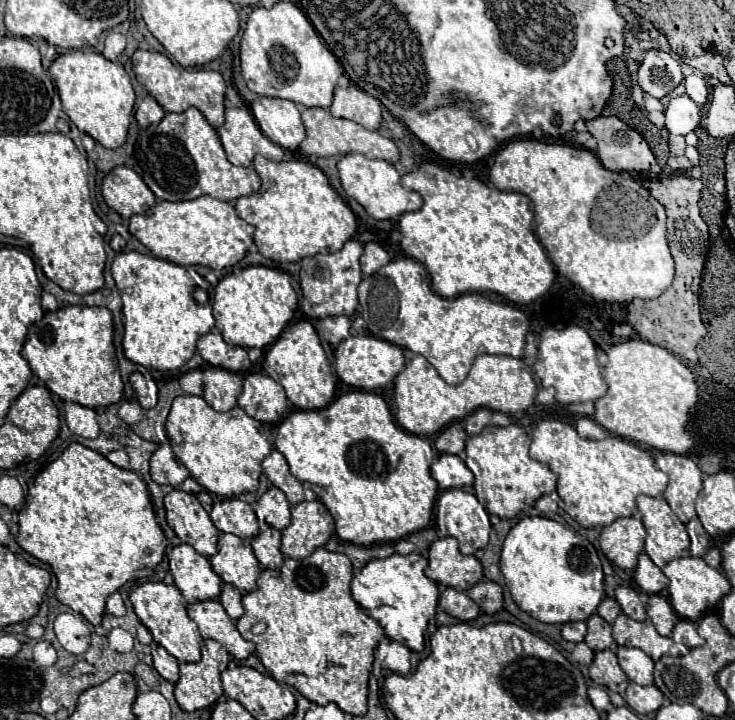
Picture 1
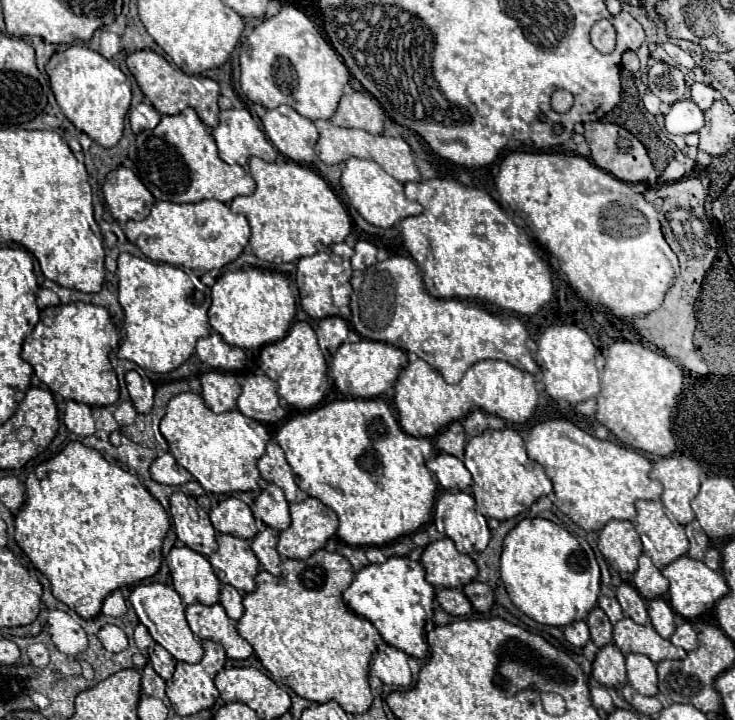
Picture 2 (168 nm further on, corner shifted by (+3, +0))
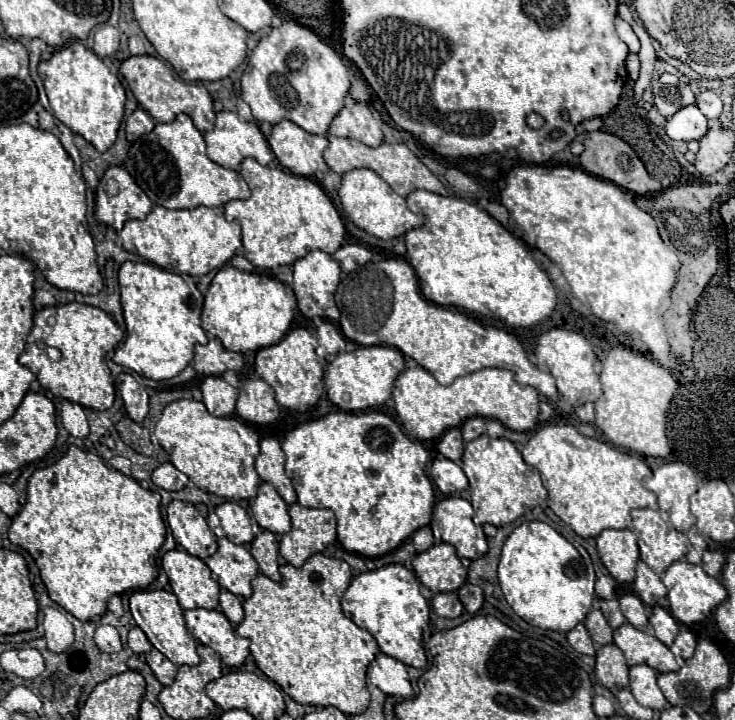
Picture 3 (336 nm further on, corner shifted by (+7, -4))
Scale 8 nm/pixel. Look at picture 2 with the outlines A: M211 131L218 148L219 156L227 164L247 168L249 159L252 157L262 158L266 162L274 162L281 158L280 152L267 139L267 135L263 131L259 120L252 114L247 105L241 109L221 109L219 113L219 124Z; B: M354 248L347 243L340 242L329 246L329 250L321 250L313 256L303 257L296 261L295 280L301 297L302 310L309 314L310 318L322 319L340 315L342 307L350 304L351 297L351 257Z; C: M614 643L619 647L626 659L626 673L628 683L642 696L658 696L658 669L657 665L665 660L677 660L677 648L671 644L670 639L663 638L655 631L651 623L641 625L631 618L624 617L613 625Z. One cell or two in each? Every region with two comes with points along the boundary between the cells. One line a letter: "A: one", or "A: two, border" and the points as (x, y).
A: one
B: one
C: two, border (625, 655), (629, 652), (642, 653), (656, 666)

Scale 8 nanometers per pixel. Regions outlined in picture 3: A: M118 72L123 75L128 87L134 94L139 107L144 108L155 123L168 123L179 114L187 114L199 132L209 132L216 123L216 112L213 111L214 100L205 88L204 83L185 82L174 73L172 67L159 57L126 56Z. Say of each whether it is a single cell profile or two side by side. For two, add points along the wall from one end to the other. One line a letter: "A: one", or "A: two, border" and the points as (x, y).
A: one

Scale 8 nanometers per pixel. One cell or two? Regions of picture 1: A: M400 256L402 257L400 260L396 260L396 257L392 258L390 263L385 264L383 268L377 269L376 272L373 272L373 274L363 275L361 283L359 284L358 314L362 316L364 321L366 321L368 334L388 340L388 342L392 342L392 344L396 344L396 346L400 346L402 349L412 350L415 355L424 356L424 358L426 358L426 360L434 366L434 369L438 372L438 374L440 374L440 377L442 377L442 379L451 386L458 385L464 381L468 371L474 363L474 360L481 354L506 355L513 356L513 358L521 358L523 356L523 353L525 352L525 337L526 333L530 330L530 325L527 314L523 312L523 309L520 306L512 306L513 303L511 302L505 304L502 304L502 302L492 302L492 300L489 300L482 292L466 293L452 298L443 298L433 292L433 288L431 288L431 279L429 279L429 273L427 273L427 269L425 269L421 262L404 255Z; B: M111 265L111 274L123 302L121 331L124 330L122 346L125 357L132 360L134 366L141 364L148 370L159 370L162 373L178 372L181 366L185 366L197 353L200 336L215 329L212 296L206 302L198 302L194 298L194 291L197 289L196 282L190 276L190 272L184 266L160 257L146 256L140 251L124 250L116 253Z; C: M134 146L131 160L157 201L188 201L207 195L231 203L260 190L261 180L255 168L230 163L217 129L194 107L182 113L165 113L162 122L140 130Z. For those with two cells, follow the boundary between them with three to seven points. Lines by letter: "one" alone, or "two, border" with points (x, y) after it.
A: one
B: one
C: one

